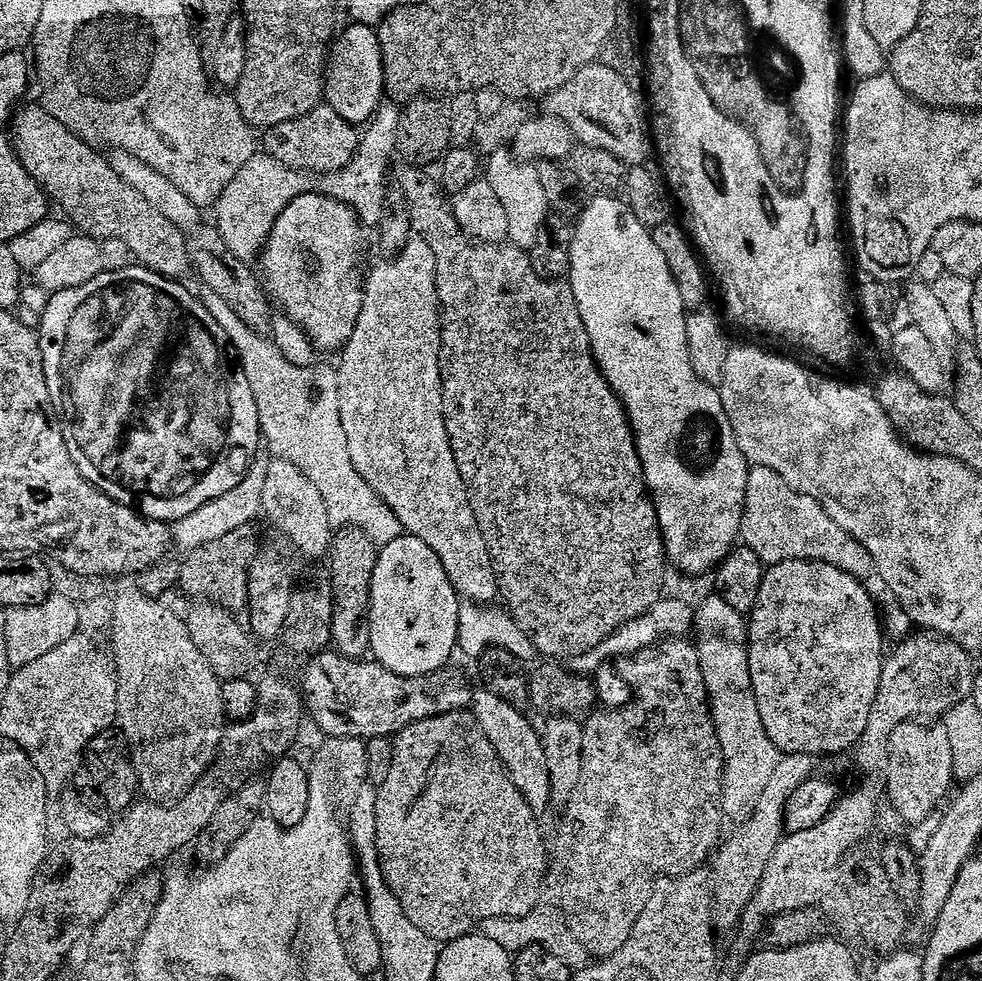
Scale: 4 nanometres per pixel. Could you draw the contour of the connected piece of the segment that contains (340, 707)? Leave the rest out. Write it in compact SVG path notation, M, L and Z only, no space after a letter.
M335 650L320 652L305 664L308 665L304 668L302 695L306 712L328 738L365 742L380 740L383 736L395 738L402 730L406 730L411 724L417 724L419 720L464 710L473 703L473 689L468 689L467 682L456 672L438 671L429 676L399 676L371 659L351 660Z

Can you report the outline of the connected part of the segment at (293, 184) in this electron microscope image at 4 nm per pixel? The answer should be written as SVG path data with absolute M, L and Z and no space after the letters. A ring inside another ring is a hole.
M264 158L259 161L260 168L253 167L252 188L240 188L233 186L226 189L218 203L215 205L216 219L214 219L215 228L220 231L223 241L238 258L247 262L257 259L264 251L264 243L268 241L270 230L274 222L304 192L311 192L314 188L314 180L311 175L295 172L293 168L282 166L282 162L271 158ZM264 208L264 220L259 220L254 213Z

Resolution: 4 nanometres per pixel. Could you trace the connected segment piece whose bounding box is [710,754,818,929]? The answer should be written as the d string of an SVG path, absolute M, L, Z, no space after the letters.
M810 754L781 755L766 791L754 806L754 814L750 814L745 824L735 829L736 833L729 840L727 837L719 845L714 863L711 865L712 876L710 875L710 887L714 897L714 924L717 929L735 929L739 925L741 916L762 882L762 874L766 874L766 866L770 866L770 858L774 858L774 850L778 850L780 841L786 835L784 830L786 802L790 802L794 790L798 790L802 782L811 780L817 775L816 764L818 764L817 757Z

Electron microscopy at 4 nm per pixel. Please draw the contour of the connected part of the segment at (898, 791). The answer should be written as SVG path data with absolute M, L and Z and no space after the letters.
M913 722L911 724L903 724L898 726L898 730L894 730L894 738L890 742L890 750L892 751L888 755L888 771L886 773L886 796L887 799L892 799L892 808L905 820L908 824L920 824L940 803L945 803L944 795L948 792L948 787L954 784L954 773L952 767L954 766L954 758L952 757L952 743L948 737L948 731L943 726L936 726L936 728L927 728L929 725L924 722Z

